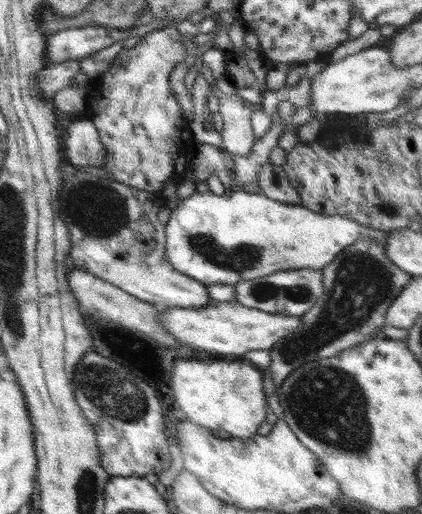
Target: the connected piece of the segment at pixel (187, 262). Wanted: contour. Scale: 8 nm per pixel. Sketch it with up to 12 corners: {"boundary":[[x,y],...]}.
{"boundary":[[242,189],[185,198],[165,258],[204,284],[323,269],[387,231]]}

